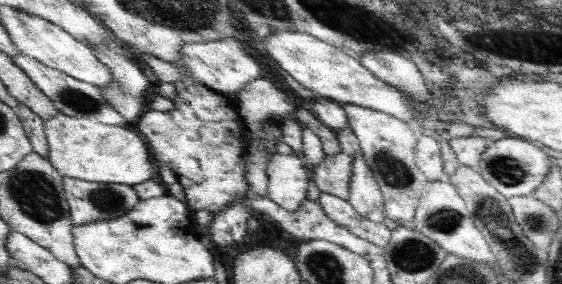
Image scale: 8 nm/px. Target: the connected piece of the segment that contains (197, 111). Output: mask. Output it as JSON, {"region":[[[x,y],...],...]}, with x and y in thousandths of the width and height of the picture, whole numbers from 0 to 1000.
{"region":[[[326,250],[322,275],[317,275],[308,303],[315,324],[315,345],[306,352],[311,366],[308,387],[304,394],[258,394],[242,426],[247,465],[269,514],[269,542],[276,549],[272,563],[283,577],[297,577],[315,613],[317,637],[333,687],[335,729],[347,732],[347,739],[372,736],[377,750],[384,750],[420,697],[436,694],[443,676],[440,577],[447,563],[443,528],[452,507],[452,486],[432,437],[422,359],[368,306],[340,250]]]}

